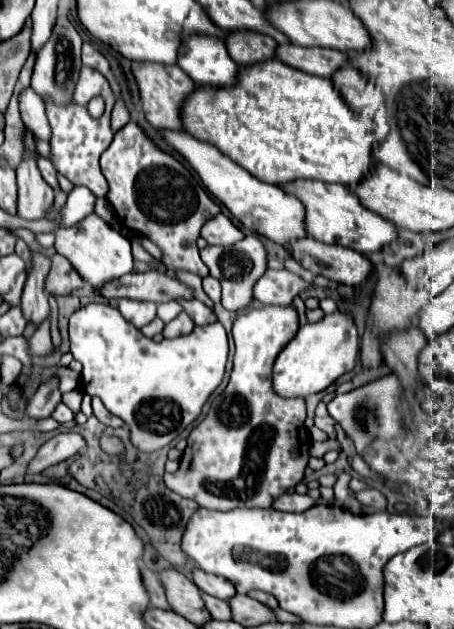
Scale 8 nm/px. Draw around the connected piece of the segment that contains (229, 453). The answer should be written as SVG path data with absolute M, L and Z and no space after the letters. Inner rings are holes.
M260 306L240 310L234 326L232 338L236 344L234 366L226 390L212 402L208 416L190 432L188 446L182 454L180 468L174 474L164 474L164 482L170 490L182 498L196 500L202 508L210 510L234 510L234 508L270 508L272 502L284 494L288 488L296 486L308 464L310 434L304 428L306 406L302 398L282 398L272 390L272 364L280 350L296 336L300 328L298 312L294 306Z

